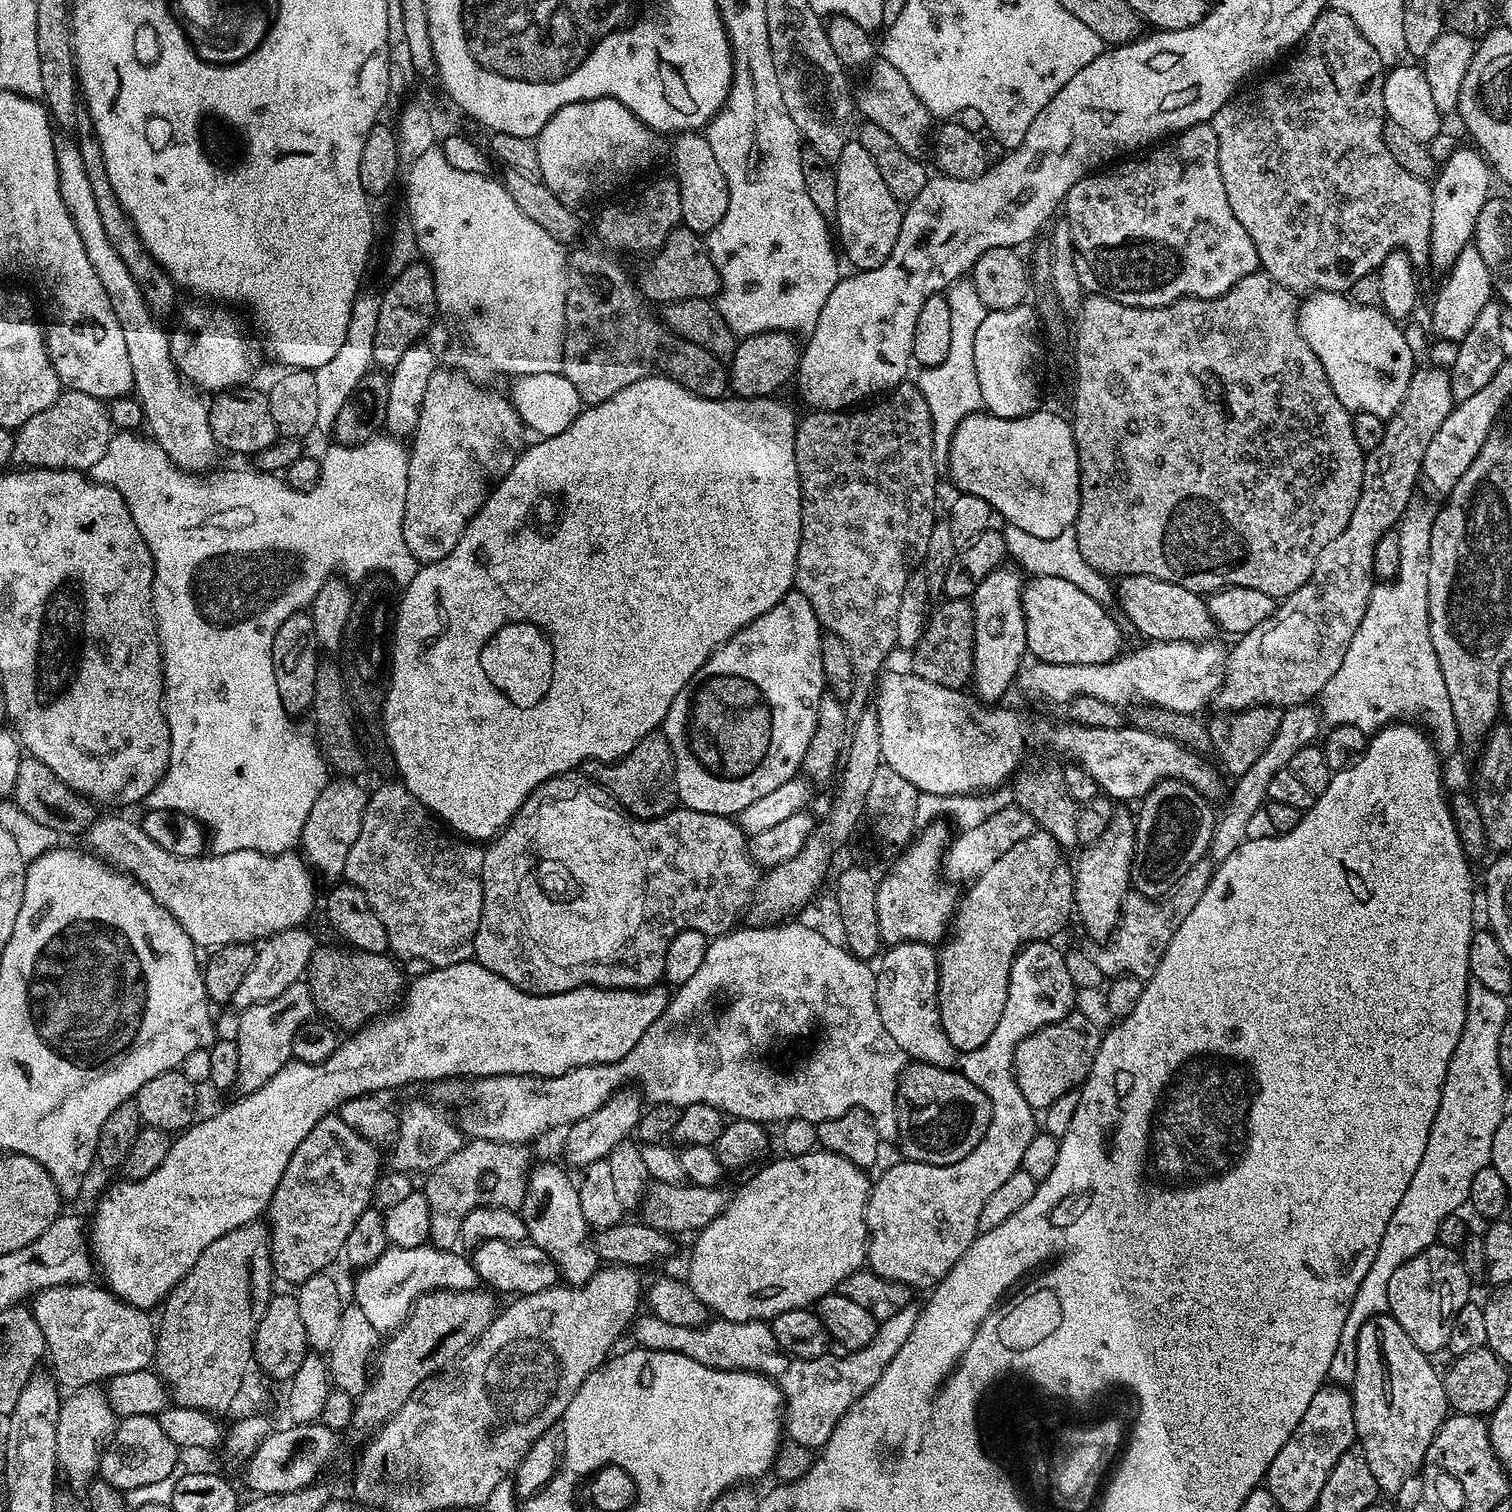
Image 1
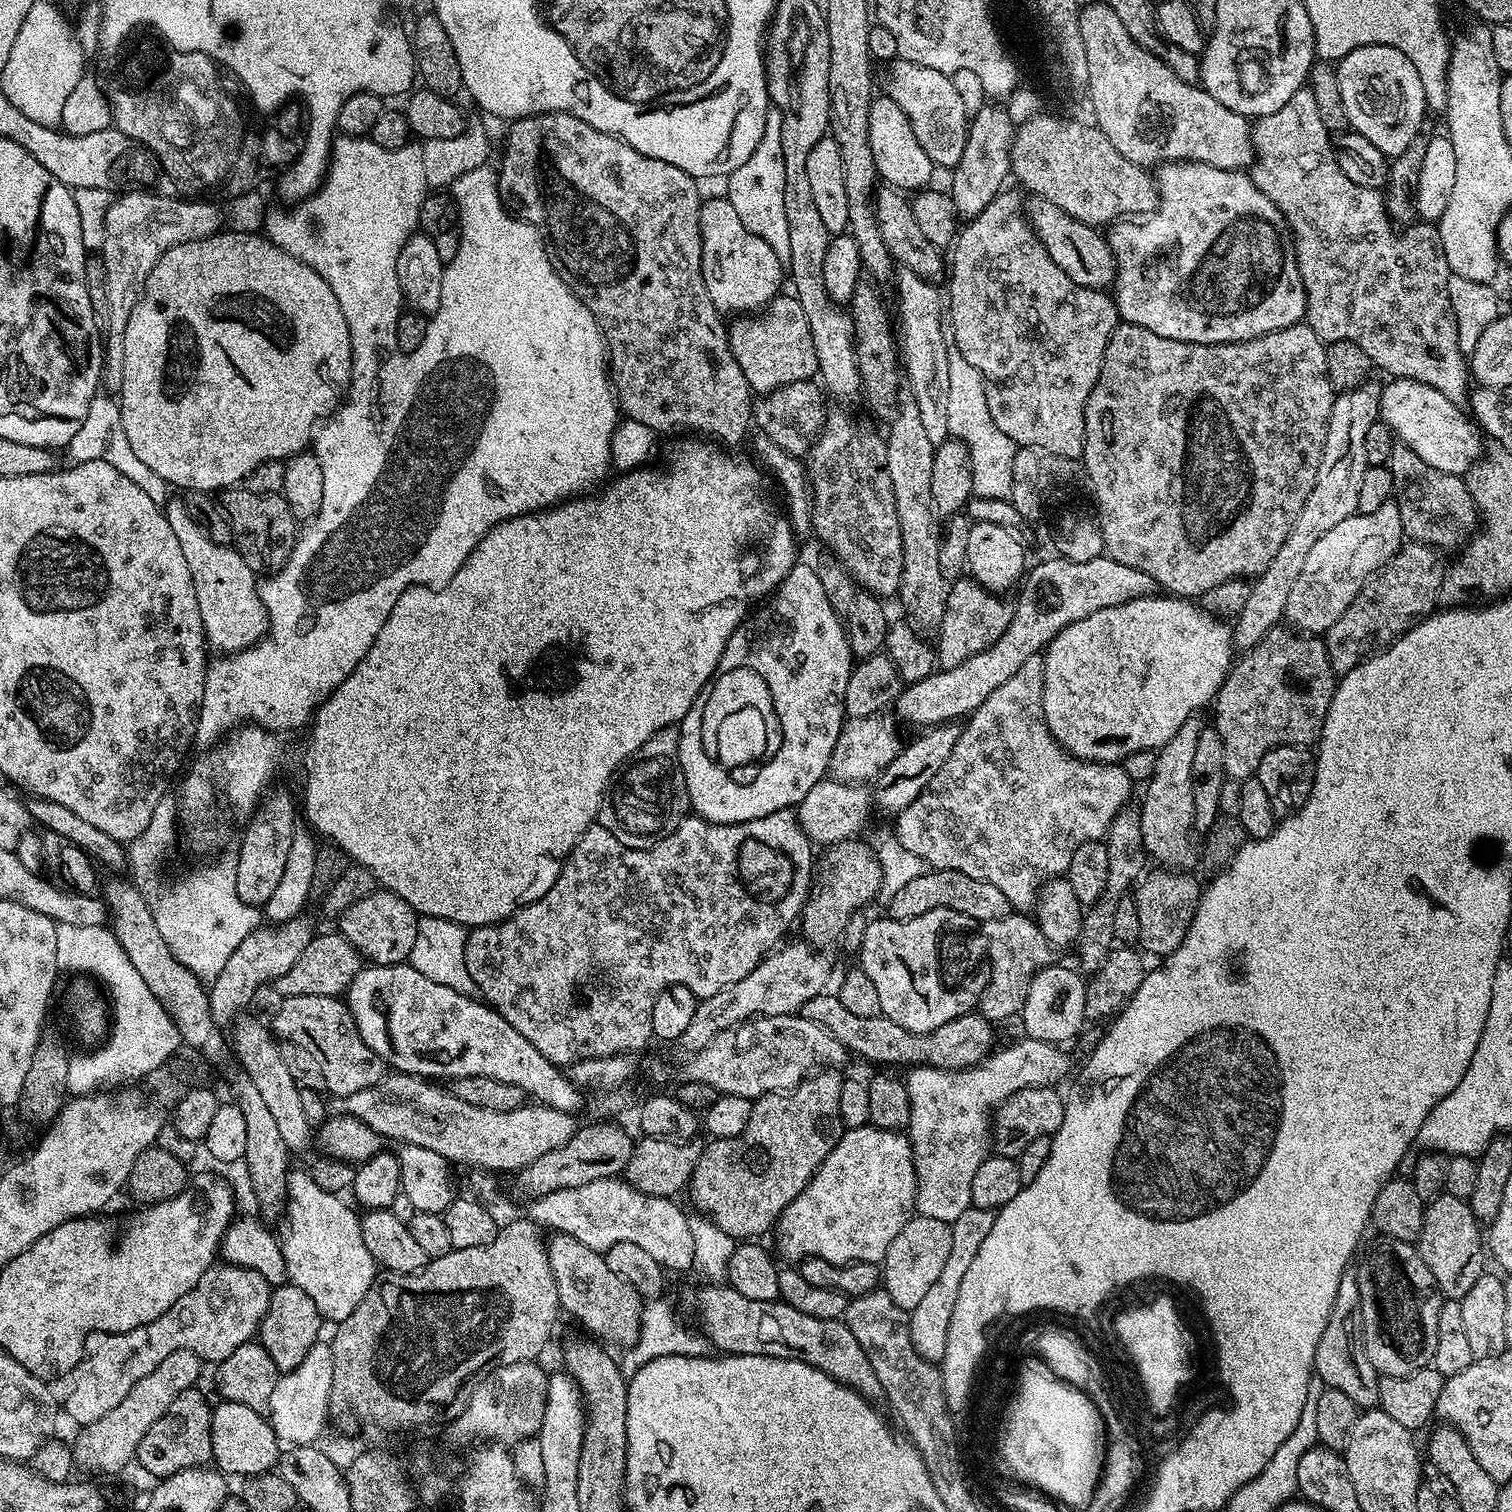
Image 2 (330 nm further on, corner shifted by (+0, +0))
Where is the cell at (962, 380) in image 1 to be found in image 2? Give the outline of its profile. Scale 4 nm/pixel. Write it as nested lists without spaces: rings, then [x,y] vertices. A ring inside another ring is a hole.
[[[952,350],[948,353],[948,369],[950,370],[950,395],[946,397],[946,422],[951,439],[962,440],[968,448],[972,459],[972,491],[982,499],[1007,500],[1011,494],[1011,463],[1018,446],[998,426],[994,426],[994,418],[990,418],[990,406],[986,406],[986,390],[984,375],[962,354]]]

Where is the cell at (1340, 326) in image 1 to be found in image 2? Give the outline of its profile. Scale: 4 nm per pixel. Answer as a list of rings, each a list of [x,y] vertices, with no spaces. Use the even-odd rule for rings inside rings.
[[[1399,378],[1388,383],[1392,384],[1385,383],[1380,390],[1380,420],[1392,429],[1393,437],[1410,446],[1410,450],[1414,450],[1422,462],[1434,466],[1434,470],[1463,477],[1469,466],[1482,455],[1477,425],[1459,405],[1450,402],[1446,394],[1438,394],[1434,386]]]

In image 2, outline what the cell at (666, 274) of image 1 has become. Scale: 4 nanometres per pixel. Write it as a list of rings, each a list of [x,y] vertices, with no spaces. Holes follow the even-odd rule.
[[[777,294],[759,314],[744,314],[733,324],[727,325],[728,345],[738,362],[742,366],[742,374],[746,374],[746,382],[753,393],[763,394],[773,392],[782,386],[790,386],[792,382],[811,380],[820,371],[818,353],[814,351],[814,334],[810,334],[810,322],[806,318],[806,310],[796,301],[795,295]]]

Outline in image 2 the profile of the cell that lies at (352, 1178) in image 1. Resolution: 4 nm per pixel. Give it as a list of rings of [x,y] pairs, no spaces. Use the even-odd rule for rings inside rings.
[[[302,994],[301,996],[285,996],[279,1001],[280,1009],[276,1012],[276,1017],[270,1021],[270,1028],[281,1041],[289,1040],[292,1044],[297,1044],[300,1048],[308,1048],[310,1055],[316,1059],[316,1064],[320,1067],[320,1076],[324,1079],[324,1084],[333,1092],[337,1098],[343,1098],[350,1094],[358,1094],[358,1090],[366,1090],[374,1086],[386,1075],[386,1063],[374,1050],[362,1040],[358,1026],[352,1017],[351,1010],[343,999],[335,996],[315,996],[314,994]]]

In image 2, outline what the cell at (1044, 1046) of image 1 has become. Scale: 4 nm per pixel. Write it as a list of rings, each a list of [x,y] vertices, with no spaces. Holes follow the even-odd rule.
[[[821,994],[810,998],[799,1010],[799,1015],[814,1026],[822,1026],[849,1053],[861,1056],[864,1060],[873,1060],[876,1064],[908,1064],[907,1066],[927,1066],[941,1068],[947,1072],[957,1072],[963,1068],[975,1068],[993,1051],[996,1036],[992,1033],[993,1021],[981,1016],[979,1011],[967,1012],[964,1016],[938,1026],[926,1034],[914,1034],[902,1030],[898,1022],[890,1022],[883,1014],[874,1018],[861,1018],[842,1006],[839,995]]]

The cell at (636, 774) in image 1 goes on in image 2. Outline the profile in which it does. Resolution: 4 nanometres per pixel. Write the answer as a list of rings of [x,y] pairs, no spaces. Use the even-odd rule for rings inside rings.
[[[679,727],[658,730],[658,734],[650,737],[612,775],[612,781],[604,791],[598,823],[610,830],[610,834],[614,834],[614,838],[618,838],[618,842],[627,848],[652,848],[689,815],[690,805],[686,778],[680,765],[679,745]]]

